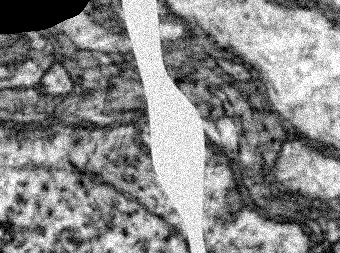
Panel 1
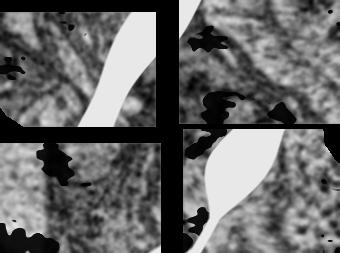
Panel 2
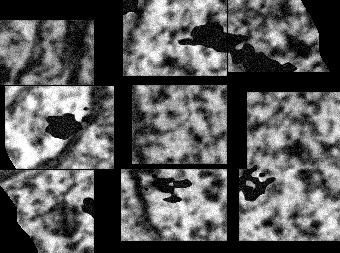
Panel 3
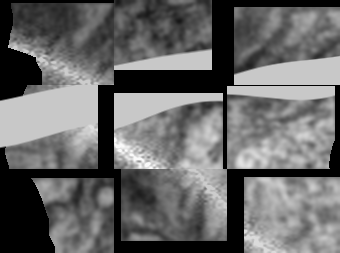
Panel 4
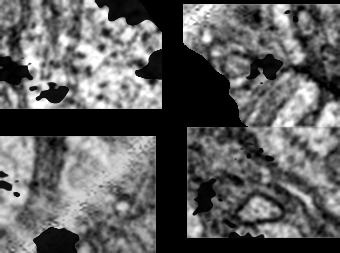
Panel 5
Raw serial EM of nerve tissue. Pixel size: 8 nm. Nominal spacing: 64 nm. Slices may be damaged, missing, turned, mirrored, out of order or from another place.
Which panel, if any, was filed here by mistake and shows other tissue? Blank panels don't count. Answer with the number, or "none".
3

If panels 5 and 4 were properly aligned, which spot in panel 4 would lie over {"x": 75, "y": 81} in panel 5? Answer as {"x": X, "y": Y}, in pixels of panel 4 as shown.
{"x": 248, "y": 187}

